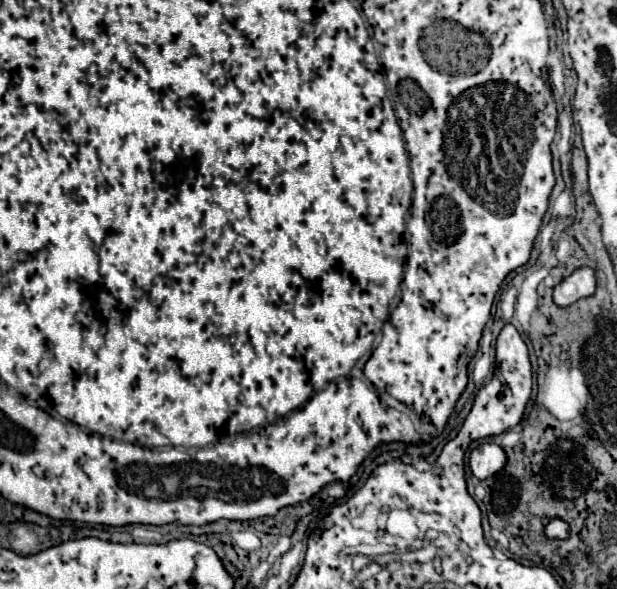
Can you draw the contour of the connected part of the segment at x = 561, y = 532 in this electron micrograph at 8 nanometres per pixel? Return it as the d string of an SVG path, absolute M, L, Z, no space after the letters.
M552 518L546 526L544 526L544 532L548 538L552 540L564 540L568 538L568 524L562 520L562 518Z

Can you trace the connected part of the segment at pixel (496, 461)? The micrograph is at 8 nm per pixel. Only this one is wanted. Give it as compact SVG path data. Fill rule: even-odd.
M484 442L470 454L470 470L480 480L498 474L504 466L506 466L506 452L498 444Z

